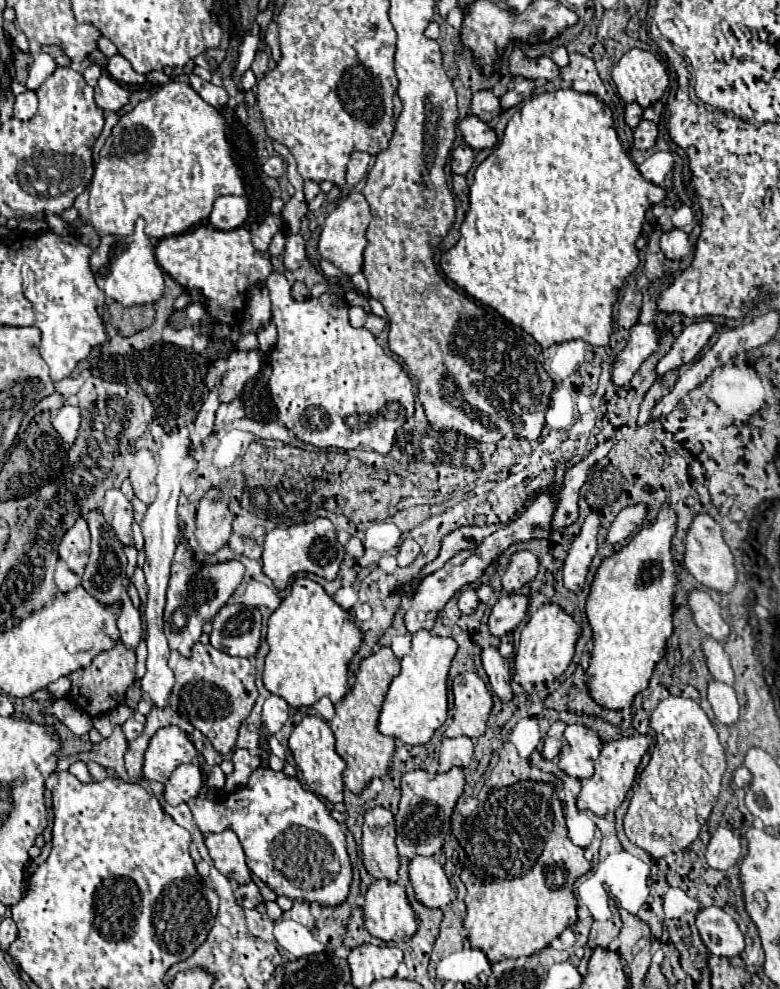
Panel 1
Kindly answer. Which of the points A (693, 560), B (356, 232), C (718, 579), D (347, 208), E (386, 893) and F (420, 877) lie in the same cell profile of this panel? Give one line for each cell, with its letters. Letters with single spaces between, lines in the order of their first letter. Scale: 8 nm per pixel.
A C
B D
E
F

